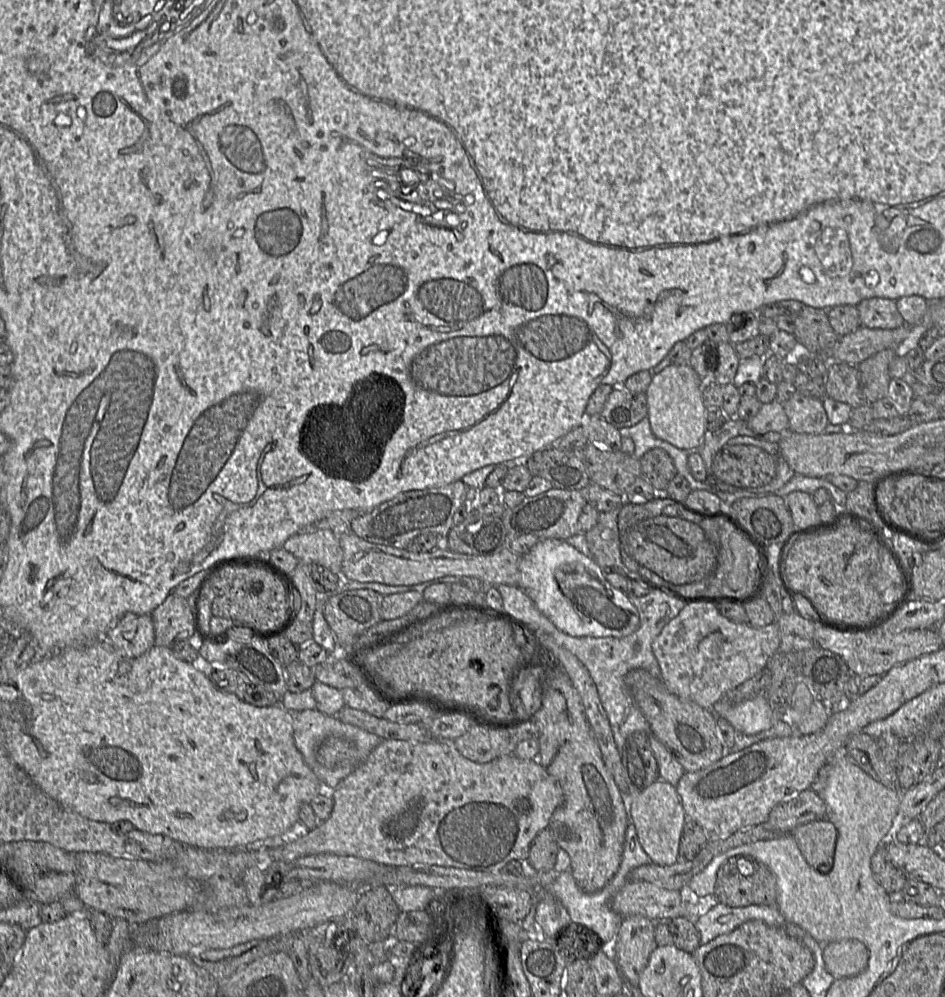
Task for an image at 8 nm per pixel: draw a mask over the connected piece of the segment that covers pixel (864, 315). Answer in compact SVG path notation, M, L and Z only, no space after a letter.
M869 298L857 305L861 326L871 329L896 329L903 326L904 319L897 309L896 301L886 298Z

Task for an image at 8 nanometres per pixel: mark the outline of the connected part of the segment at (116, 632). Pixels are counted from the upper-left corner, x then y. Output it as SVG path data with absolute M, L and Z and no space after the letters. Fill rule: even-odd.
M126 613L108 631L106 641L127 657L135 658L143 655L155 646L152 615Z

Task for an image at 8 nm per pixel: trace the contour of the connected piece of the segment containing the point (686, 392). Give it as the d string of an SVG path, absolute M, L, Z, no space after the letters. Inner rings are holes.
M669 365L660 373L653 374L647 388L648 418L653 434L676 448L695 451L701 446L706 432L707 408L702 399L702 388L707 380L703 380L690 365Z

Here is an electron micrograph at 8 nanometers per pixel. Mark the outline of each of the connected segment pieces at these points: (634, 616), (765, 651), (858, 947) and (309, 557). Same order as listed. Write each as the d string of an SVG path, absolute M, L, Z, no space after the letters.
M554 538L540 539L540 541L527 554L520 557L519 588L529 596L537 609L547 617L557 629L573 637L624 637L633 633L639 627L640 621L638 611L629 600L627 594L616 589L606 580L605 571L595 562L594 559L585 556L564 540Z
M694 602L686 604L679 614L663 627L652 642L652 651L660 667L661 679L669 692L702 708L712 709L728 691L765 668L768 660L779 650L779 646L780 632L776 622L764 627L735 623L721 615L716 604Z
M842 939L823 945L823 960L827 971L835 978L856 976L868 966L869 950L857 939Z
M310 528L289 537L282 548L307 564L322 565L340 573L343 560L338 534L326 528Z

